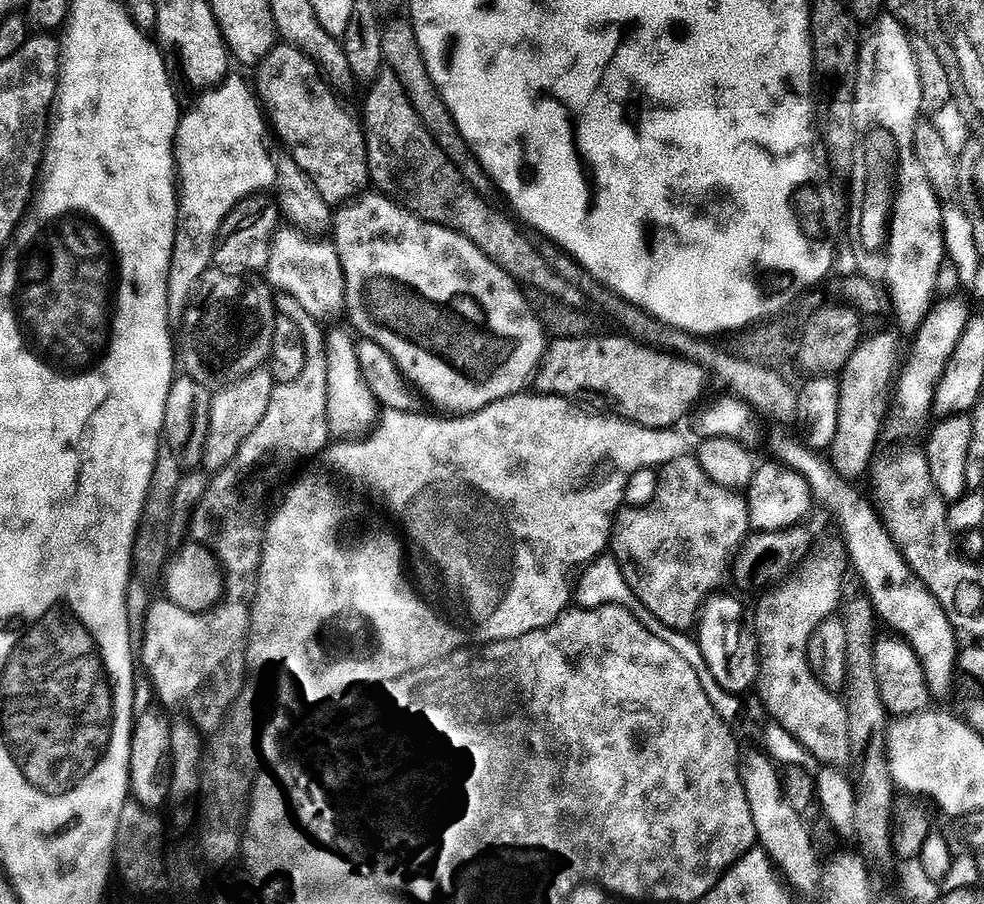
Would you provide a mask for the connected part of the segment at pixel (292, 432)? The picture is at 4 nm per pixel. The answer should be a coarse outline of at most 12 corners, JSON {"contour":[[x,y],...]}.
{"contour":[[294,296],[279,315],[304,336],[305,369],[276,384],[264,448],[316,458],[330,444],[326,332]]}

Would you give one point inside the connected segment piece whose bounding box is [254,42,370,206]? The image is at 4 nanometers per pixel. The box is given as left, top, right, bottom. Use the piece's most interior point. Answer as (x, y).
(332, 149)

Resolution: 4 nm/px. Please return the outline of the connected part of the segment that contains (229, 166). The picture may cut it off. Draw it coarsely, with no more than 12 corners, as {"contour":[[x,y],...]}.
{"contour":[[253,89],[180,117],[168,310],[183,317],[220,226],[276,184]]}

